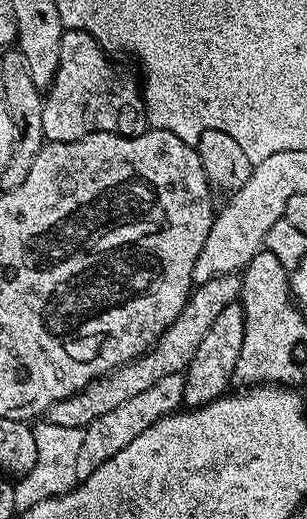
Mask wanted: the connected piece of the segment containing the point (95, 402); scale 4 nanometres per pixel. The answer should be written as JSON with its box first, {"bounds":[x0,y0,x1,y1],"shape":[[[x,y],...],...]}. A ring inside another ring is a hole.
{"bounds":[45,274,243,429],"shape":[[[222,274],[196,285],[183,311],[177,316],[177,320],[151,349],[141,357],[126,362],[124,366],[118,366],[111,373],[93,379],[80,394],[74,394],[65,400],[57,400],[57,404],[48,408],[45,415],[46,422],[58,427],[83,429],[93,420],[97,420],[97,416],[105,416],[105,412],[113,412],[113,408],[125,404],[125,400],[133,400],[133,396],[153,388],[157,380],[165,380],[165,376],[183,374],[187,365],[193,360],[194,354],[197,353],[201,340],[205,340],[205,332],[213,328],[213,320],[217,320],[217,316],[225,308],[229,308],[229,304],[239,301],[242,287],[243,279],[239,274]]]}

